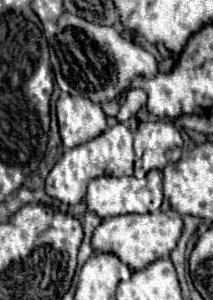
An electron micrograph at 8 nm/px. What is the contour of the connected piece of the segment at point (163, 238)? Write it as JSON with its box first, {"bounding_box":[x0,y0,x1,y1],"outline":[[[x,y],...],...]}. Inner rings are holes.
{"bounding_box":[92,212,182,270],"outline":[[[166,212],[158,214],[124,214],[124,216],[112,216],[104,218],[102,224],[94,230],[92,236],[92,248],[96,252],[112,252],[116,254],[130,270],[144,270],[148,264],[170,256],[170,252],[176,248],[178,238],[182,234],[182,218],[180,216],[168,216]]]}

